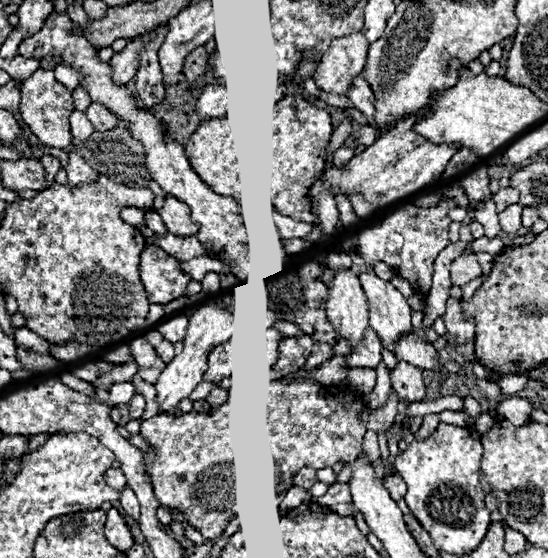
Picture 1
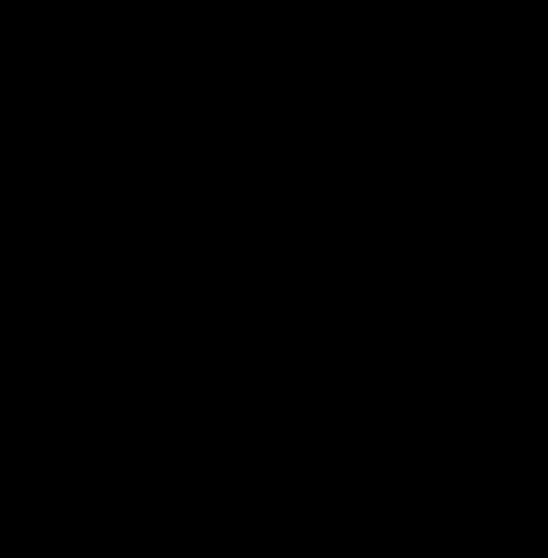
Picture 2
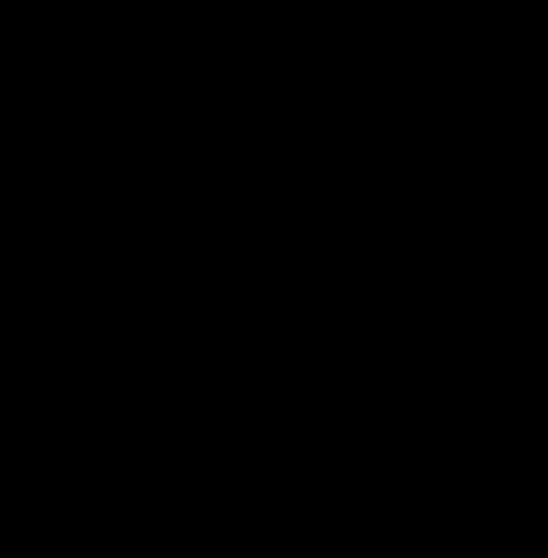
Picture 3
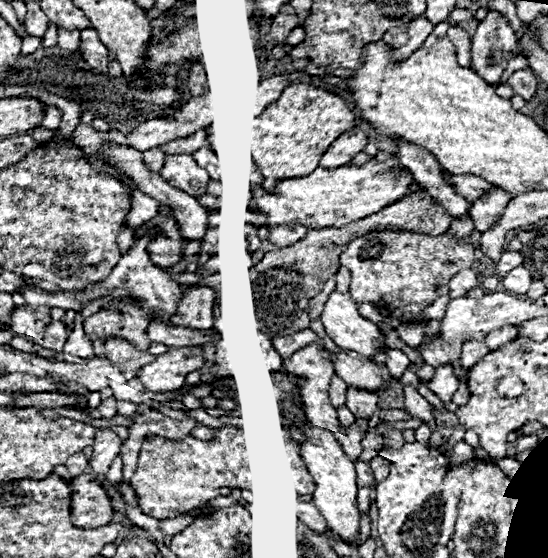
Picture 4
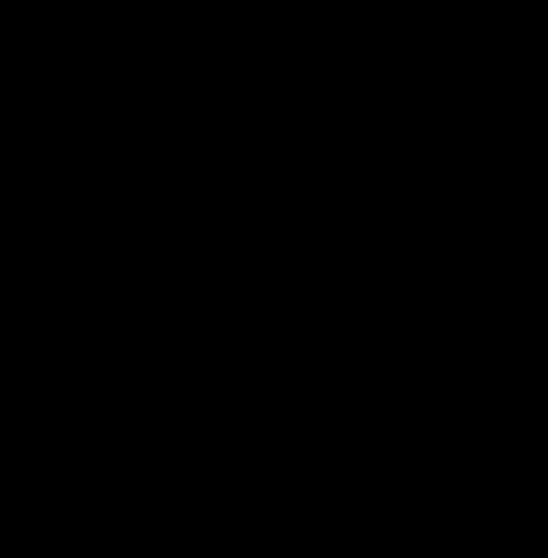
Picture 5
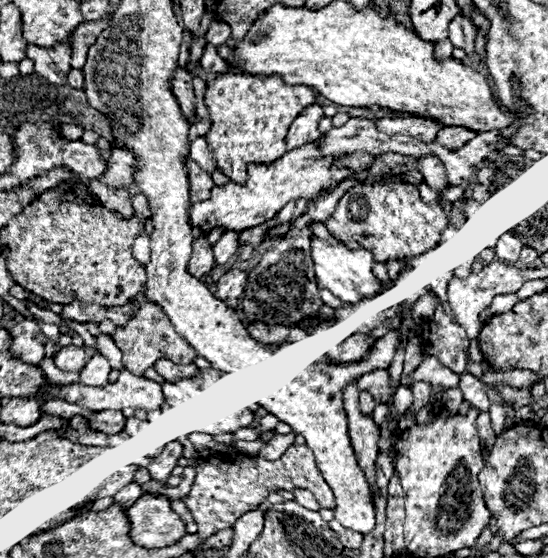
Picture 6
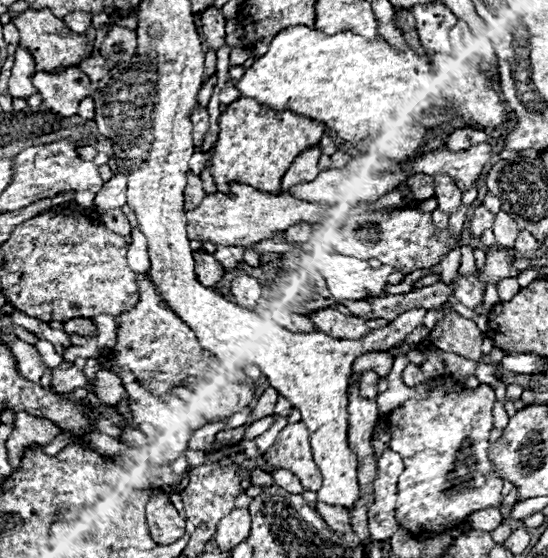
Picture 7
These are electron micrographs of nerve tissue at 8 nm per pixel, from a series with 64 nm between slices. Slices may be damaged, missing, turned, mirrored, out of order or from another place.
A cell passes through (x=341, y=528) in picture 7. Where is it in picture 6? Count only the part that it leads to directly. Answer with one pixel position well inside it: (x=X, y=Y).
(x=350, y=539)

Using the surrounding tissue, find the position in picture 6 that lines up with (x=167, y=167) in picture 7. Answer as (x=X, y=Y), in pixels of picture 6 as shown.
(x=169, y=151)

